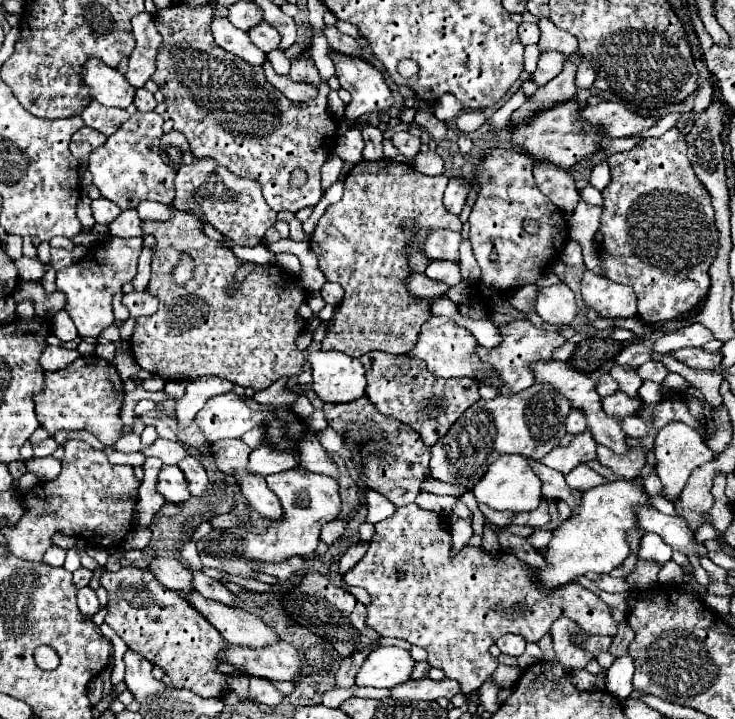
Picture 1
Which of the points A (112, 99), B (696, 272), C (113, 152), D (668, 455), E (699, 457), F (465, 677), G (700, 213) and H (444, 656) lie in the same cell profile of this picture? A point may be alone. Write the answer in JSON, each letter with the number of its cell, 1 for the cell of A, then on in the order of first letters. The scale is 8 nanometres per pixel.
{"A":1,"B":2,"C":3,"D":4,"E":4,"F":5,"G":2,"H":5}

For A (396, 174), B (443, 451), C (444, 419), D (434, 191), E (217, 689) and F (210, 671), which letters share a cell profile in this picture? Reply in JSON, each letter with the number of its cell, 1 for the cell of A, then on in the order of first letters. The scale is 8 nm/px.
{"A":1,"B":2,"C":3,"D":1,"E":4,"F":4}

